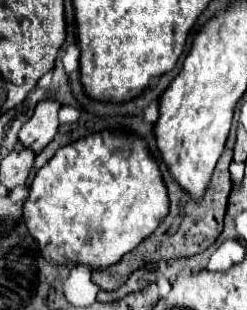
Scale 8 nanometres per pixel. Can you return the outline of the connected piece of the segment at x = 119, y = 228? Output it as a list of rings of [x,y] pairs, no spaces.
[[[103,130],[101,134],[89,134],[85,138],[81,138],[79,142],[73,142],[71,146],[65,146],[61,150],[55,152],[55,156],[37,172],[37,176],[33,178],[31,186],[29,186],[29,196],[23,204],[23,222],[31,234],[31,238],[39,244],[39,254],[51,262],[53,266],[61,266],[61,264],[85,264],[93,270],[97,268],[107,268],[113,266],[121,260],[121,256],[125,256],[127,252],[131,252],[137,244],[141,244],[149,234],[155,232],[155,228],[159,226],[159,222],[167,216],[169,210],[169,198],[167,198],[167,188],[163,184],[161,172],[157,162],[151,158],[149,150],[147,150],[147,142],[135,134],[121,134],[121,132],[109,132]]]

